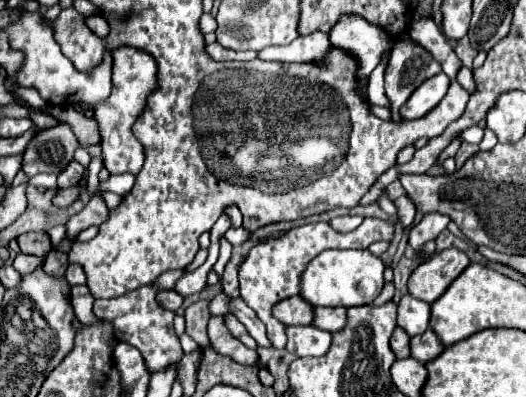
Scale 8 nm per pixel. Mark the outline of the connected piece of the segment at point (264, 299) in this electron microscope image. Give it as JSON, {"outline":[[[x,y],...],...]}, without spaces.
{"outline":[[[364,218],[364,222],[348,234],[338,234],[336,230],[332,230],[332,226],[328,222],[292,228],[286,234],[272,238],[268,242],[262,242],[250,250],[250,254],[246,256],[246,260],[242,262],[242,266],[238,270],[240,298],[266,324],[266,334],[268,334],[268,340],[272,342],[272,346],[284,348],[286,326],[272,316],[272,306],[288,296],[298,294],[298,276],[302,274],[302,268],[306,268],[306,264],[326,248],[360,248],[360,250],[364,250],[372,242],[378,242],[378,240],[390,242],[392,234],[394,234],[394,224],[388,220],[378,220],[378,218]]]}

